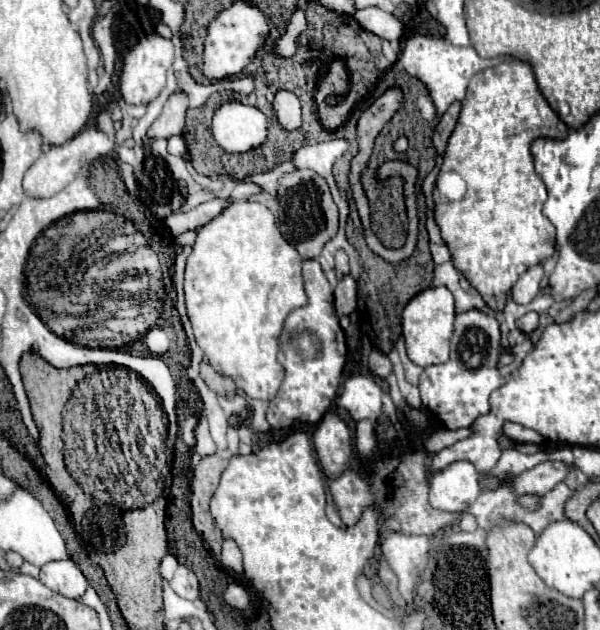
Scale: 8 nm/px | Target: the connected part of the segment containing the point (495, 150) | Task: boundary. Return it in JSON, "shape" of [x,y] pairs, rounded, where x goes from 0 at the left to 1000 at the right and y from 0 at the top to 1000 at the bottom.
{"shape":[[[865,95],[835,98],[785,124],[762,200],[748,219],[733,268],[733,273],[768,279],[778,292],[778,302],[770,316],[750,317],[732,305],[725,289],[722,316],[725,349],[735,362],[742,387],[752,397],[755,419],[762,422],[762,429],[772,432],[772,438],[785,448],[785,454],[808,473],[818,492],[838,492],[848,460],[865,444],[865,438],[882,422],[908,416],[925,400],[925,359],[902,337],[912,317],[912,298],[902,279],[892,273],[892,260],[885,254],[885,229],[895,219],[942,219],[942,216],[945,216],[945,200],[932,190],[932,184],[902,152],[882,102]]]}

